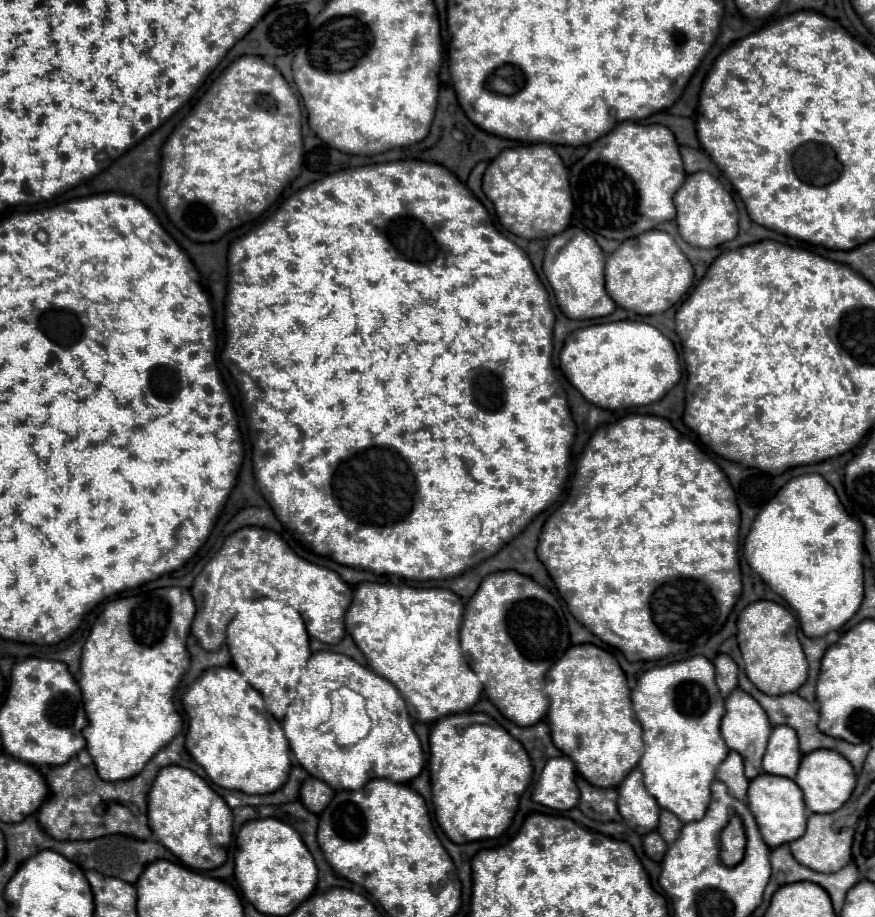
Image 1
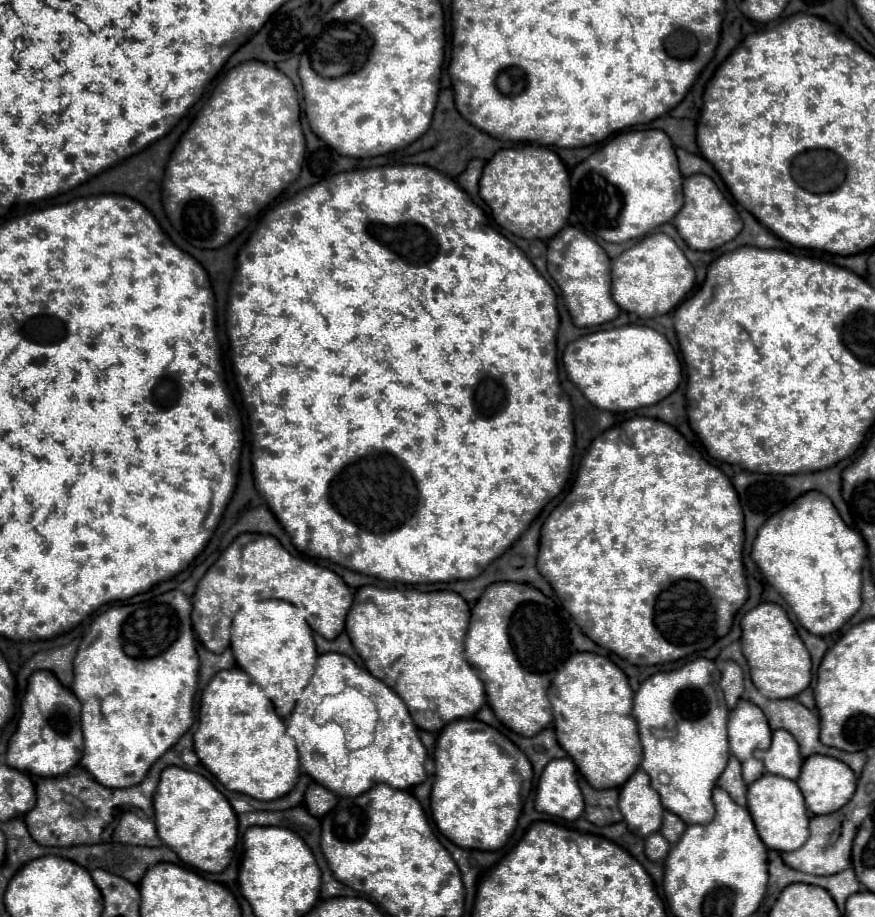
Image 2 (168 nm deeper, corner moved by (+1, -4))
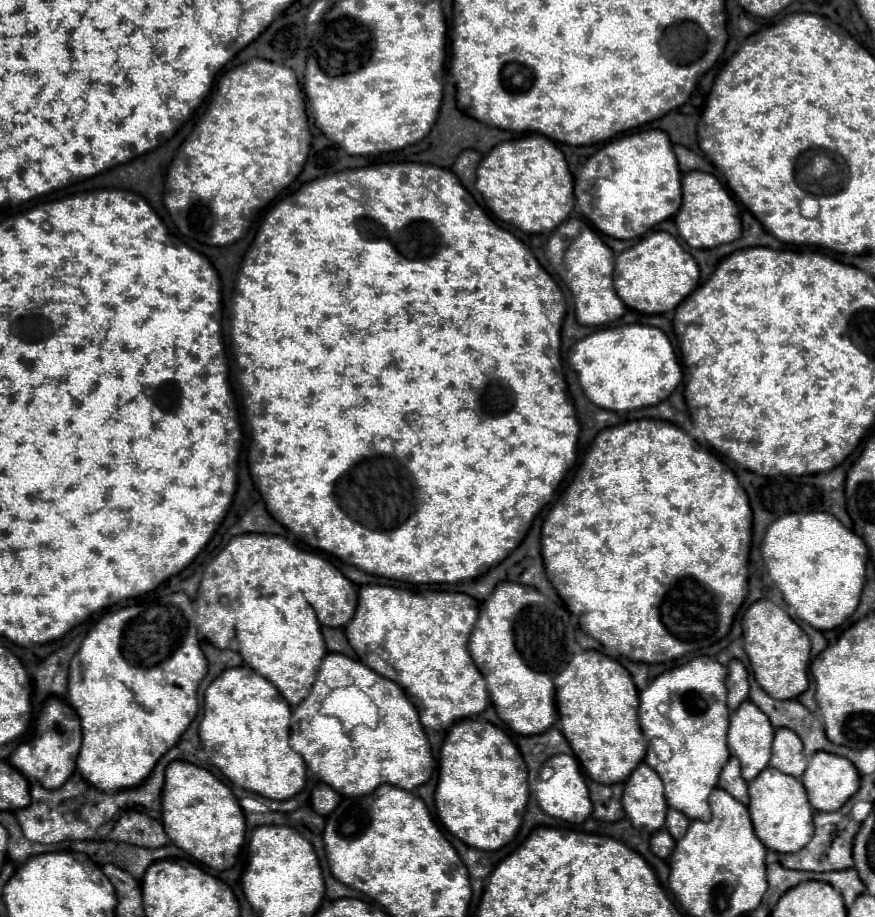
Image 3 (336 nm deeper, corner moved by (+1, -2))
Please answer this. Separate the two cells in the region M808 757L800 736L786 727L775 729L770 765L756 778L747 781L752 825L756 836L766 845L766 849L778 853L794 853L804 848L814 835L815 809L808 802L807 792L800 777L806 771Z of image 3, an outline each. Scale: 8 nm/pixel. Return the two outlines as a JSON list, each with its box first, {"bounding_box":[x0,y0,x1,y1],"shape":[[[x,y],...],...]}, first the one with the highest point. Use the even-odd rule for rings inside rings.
[{"bounding_box":[770,727,807,778],"shape":[[[786,727],[775,729],[770,766],[800,778],[806,771],[807,759],[803,742],[794,730]]]},{"bounding_box":[747,765,815,853],"shape":[[[768,765],[756,778],[747,781],[752,825],[756,836],[766,845],[766,849],[778,853],[794,853],[804,848],[814,835],[815,809],[808,802],[807,792],[800,778],[784,774]]]}]

